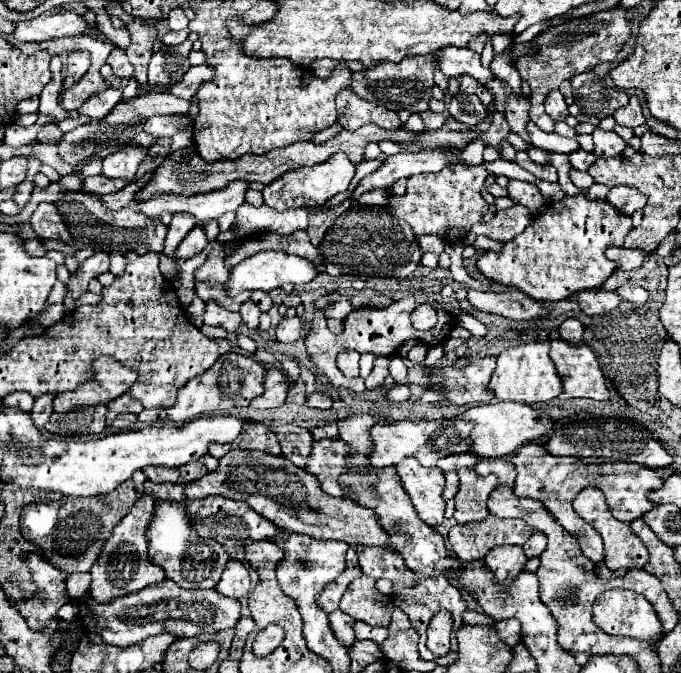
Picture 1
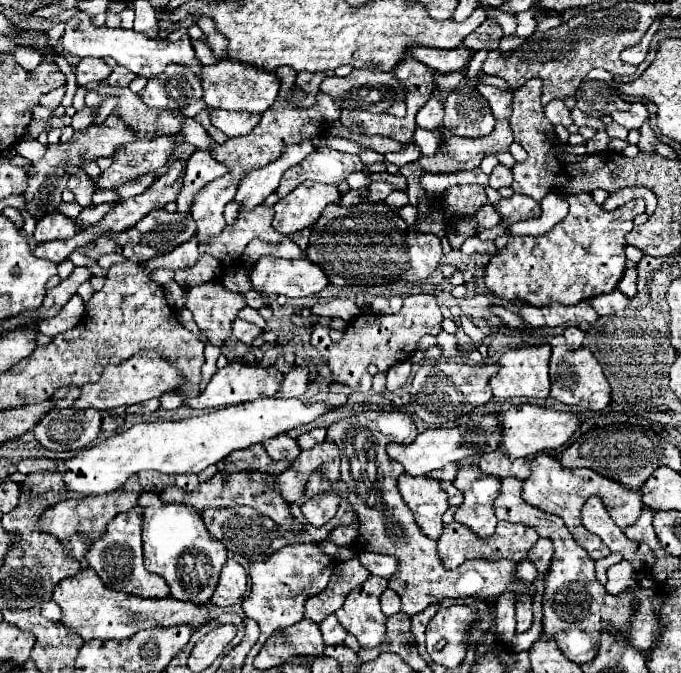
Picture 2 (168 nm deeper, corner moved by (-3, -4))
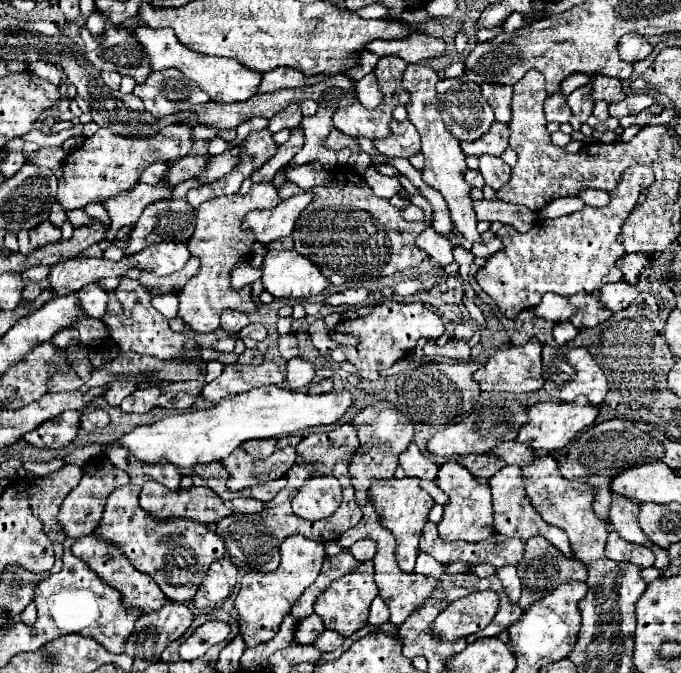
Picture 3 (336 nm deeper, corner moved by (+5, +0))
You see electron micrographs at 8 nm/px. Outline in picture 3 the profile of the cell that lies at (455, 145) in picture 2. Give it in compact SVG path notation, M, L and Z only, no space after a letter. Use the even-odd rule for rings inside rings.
M495 121L491 125L491 129L483 137L479 137L473 143L461 143L461 149L463 149L463 153L467 157L471 157L471 155L481 157L485 153L499 157L507 149L507 141L509 141L509 129L507 129L507 125Z

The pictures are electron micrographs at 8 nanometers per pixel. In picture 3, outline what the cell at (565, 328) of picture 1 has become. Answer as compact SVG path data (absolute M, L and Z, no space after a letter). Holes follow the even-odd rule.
M557 323L553 329L553 337L555 337L557 345L569 343L571 339L575 339L575 335L577 335L577 329L571 323Z

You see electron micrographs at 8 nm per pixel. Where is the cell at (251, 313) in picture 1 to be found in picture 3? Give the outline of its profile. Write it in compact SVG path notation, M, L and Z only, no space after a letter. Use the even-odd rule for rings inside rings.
M223 311L223 315L221 315L221 329L225 329L231 335L235 331L241 331L249 323L251 323L249 315L241 313L241 311Z

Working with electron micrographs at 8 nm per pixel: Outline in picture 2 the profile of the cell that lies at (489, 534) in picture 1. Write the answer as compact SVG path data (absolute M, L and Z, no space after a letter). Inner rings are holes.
M499 521L495 533L487 539L479 539L477 535L471 535L471 531L467 531L467 527L463 527L461 523L449 523L443 527L443 535L437 541L437 551L439 551L443 567L447 567L447 569L455 569L463 561L469 561L469 559L487 559L487 561L509 559L509 561L519 563L519 561L527 559L527 553L537 543L537 539L539 539L539 535L535 531L531 531L531 527L523 527L523 525L507 523L507 521Z

